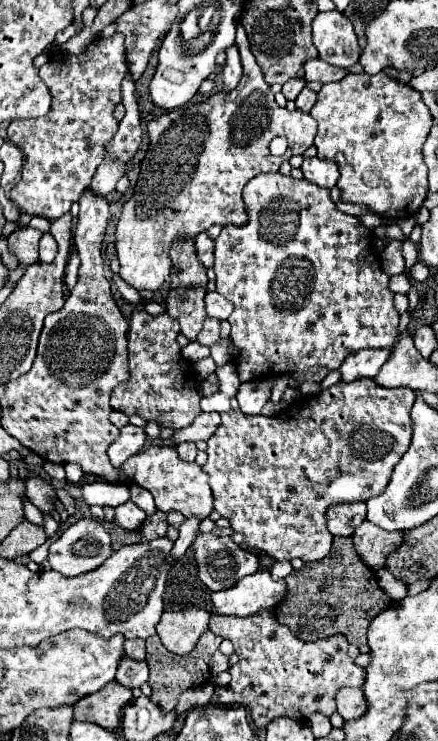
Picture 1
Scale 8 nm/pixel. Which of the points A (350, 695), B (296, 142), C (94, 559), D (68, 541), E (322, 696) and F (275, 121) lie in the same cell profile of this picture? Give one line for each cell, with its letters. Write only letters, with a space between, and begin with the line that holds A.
A
B F
C D
E

